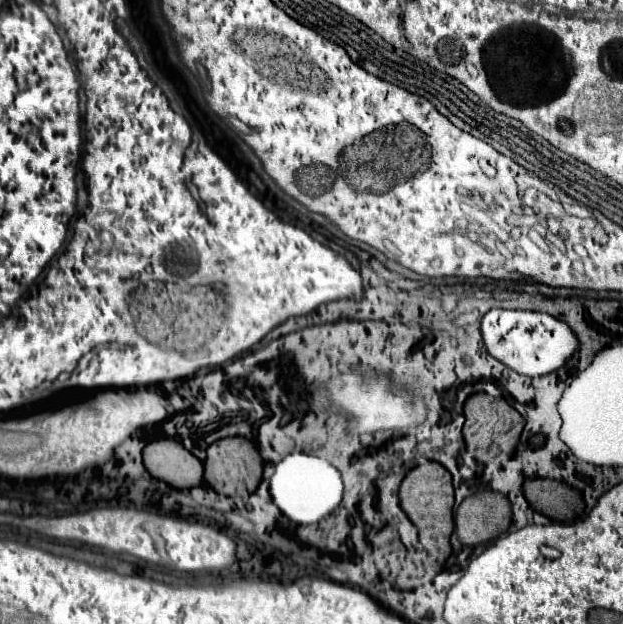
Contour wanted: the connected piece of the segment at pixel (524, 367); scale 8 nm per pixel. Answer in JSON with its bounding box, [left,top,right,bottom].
[484,309,578,377]

